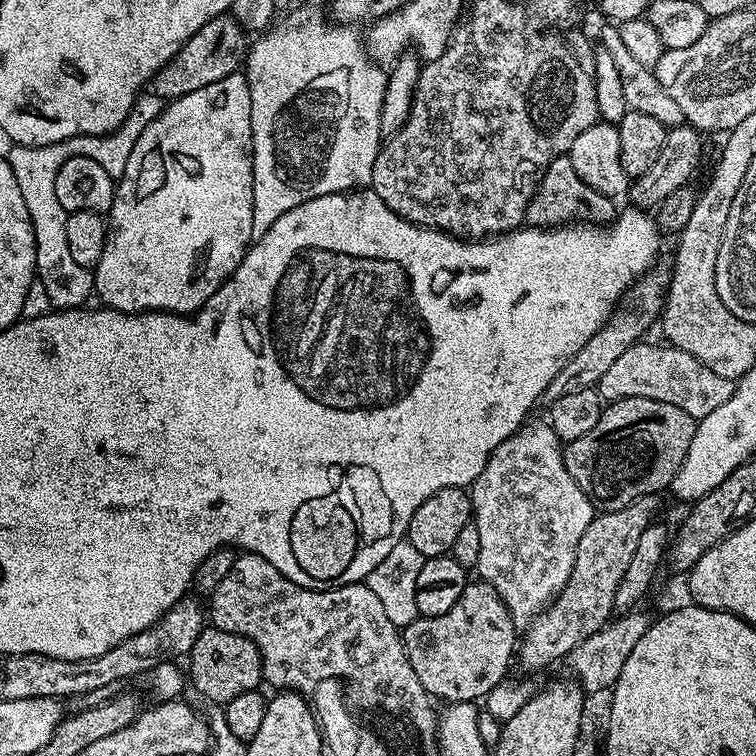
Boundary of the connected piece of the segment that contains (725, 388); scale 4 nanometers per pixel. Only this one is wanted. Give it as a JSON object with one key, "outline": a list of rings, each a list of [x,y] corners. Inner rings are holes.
{"outline":[[[637,342],[625,350],[612,363],[610,370],[602,374],[598,391],[605,401],[611,402],[622,398],[654,398],[654,402],[666,402],[670,406],[678,406],[678,410],[686,410],[686,414],[697,418],[710,414],[730,398],[733,381],[722,378],[722,374],[714,374],[694,354],[686,354],[686,350],[660,344],[644,344]]]}

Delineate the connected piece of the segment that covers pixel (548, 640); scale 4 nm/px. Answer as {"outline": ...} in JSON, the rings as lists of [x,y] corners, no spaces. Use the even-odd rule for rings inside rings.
{"outline":[[[659,495],[643,496],[634,502],[630,502],[625,508],[613,508],[604,510],[593,515],[590,526],[586,526],[586,534],[578,538],[578,550],[574,558],[574,570],[566,582],[566,586],[556,595],[556,599],[528,625],[523,633],[524,641],[521,639],[518,644],[518,664],[528,672],[540,672],[543,668],[551,666],[555,660],[563,661],[576,647],[590,634],[603,628],[614,616],[614,594],[618,594],[618,582],[622,582],[622,574],[630,567],[630,561],[634,550],[638,547],[638,538],[642,530],[657,519],[656,511],[660,508]]]}

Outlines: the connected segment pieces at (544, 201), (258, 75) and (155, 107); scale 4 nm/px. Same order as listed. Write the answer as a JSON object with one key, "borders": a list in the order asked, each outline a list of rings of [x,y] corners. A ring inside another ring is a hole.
{"borders":[[[[565,154],[556,158],[544,172],[532,201],[526,206],[524,224],[529,228],[555,228],[573,222],[607,226],[618,215],[616,204],[617,201],[613,197],[598,194],[594,186],[586,186],[586,182],[578,178],[578,170],[574,170],[574,162]]],[[[296,10],[275,26],[269,27],[259,38],[251,41],[246,52],[246,75],[250,86],[250,126],[252,127],[252,169],[254,170],[254,226],[253,237],[260,237],[294,206],[302,206],[310,198],[318,198],[335,192],[351,192],[371,185],[374,158],[378,158],[382,135],[380,133],[379,119],[382,116],[383,94],[387,86],[387,75],[382,71],[381,65],[373,62],[367,51],[365,41],[356,33],[352,26],[338,25],[323,20],[318,13],[312,12],[307,16],[307,11]]],[[[141,94],[136,98],[136,104],[130,110],[126,122],[115,132],[107,132],[104,136],[75,136],[63,140],[61,144],[46,146],[22,146],[17,144],[7,149],[6,155],[10,162],[10,170],[14,170],[14,178],[18,178],[18,186],[22,189],[22,198],[26,198],[26,210],[32,219],[34,242],[36,243],[36,274],[53,309],[78,308],[83,309],[94,296],[94,276],[89,269],[78,266],[70,254],[66,242],[66,222],[68,211],[58,202],[58,194],[54,190],[54,182],[58,182],[58,170],[62,170],[62,162],[75,156],[94,158],[106,174],[119,178],[126,170],[126,162],[130,162],[130,153],[138,138],[142,138],[142,130],[158,118],[164,109],[165,101],[155,94]]]]}

